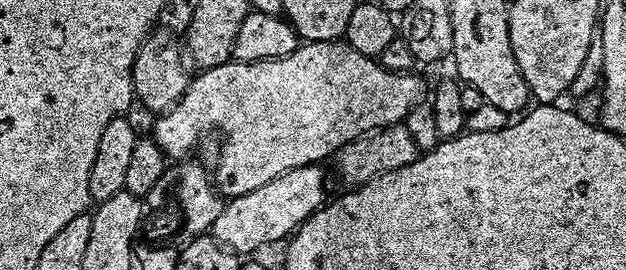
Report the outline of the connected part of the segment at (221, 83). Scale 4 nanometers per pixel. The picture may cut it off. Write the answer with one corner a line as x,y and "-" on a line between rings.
339,39
318,41
317,43
304,41
301,42
294,53
290,53
286,57
263,59
253,63
229,61
208,70
201,70
196,76
189,82
180,100
157,118
160,120
156,123
154,138
158,146
164,150
165,156
172,157
172,155
186,154
199,141
200,134
203,131
224,131
224,148
220,151
220,168
216,171
216,177
214,173
219,194
224,197
250,193
250,189
258,189
258,185
266,185
266,181
286,173
286,169
294,169
307,163
318,163
327,160
327,155
328,158
335,156
336,150
342,145
354,141
360,135
365,135
367,131
376,131
379,127
388,127
392,123
401,122
408,116
410,109
425,98
424,83
416,76
416,73
405,73
402,75
394,73
390,69
383,67
373,56
358,53
358,49
354,49
348,42

